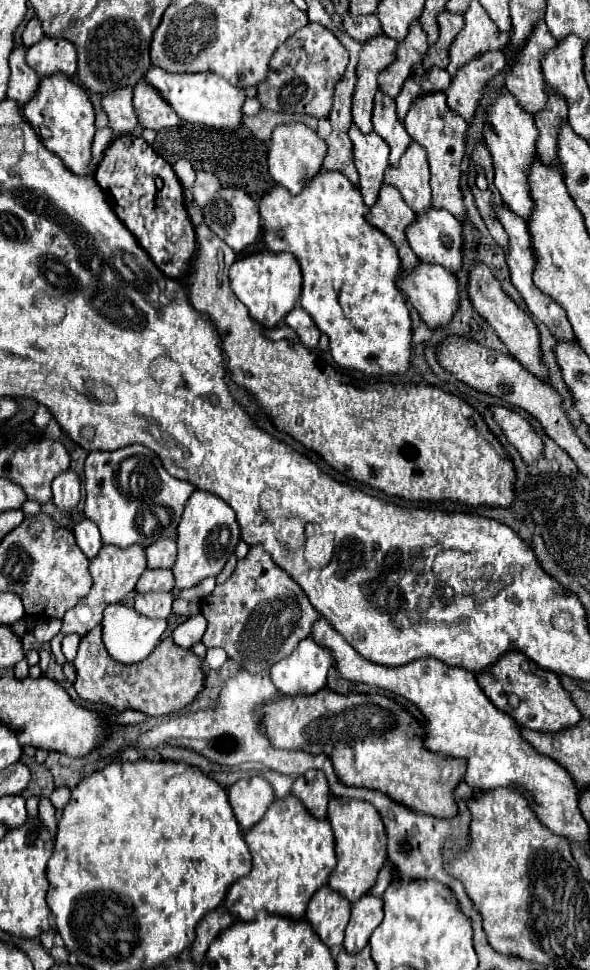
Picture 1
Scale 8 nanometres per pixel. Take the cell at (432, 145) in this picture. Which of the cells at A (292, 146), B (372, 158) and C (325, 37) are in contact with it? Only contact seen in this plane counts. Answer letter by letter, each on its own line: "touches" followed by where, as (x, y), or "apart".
A: apart
B: apart
C: apart

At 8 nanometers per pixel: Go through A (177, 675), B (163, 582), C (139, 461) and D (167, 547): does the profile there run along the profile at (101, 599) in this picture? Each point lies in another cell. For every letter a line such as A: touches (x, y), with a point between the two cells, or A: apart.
A: touches (91, 629)
B: touches (139, 579)
C: touches (124, 547)
D: touches (146, 557)

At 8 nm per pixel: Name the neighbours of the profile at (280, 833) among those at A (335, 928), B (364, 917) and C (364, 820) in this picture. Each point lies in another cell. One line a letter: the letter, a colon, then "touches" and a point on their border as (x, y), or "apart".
A: touches (311, 897)
B: apart
C: touches (335, 849)

